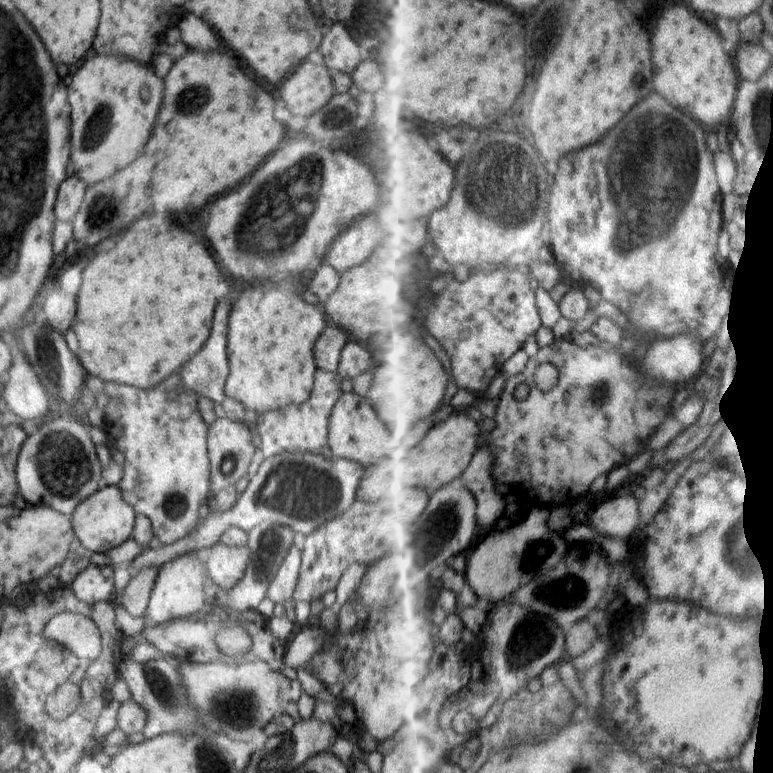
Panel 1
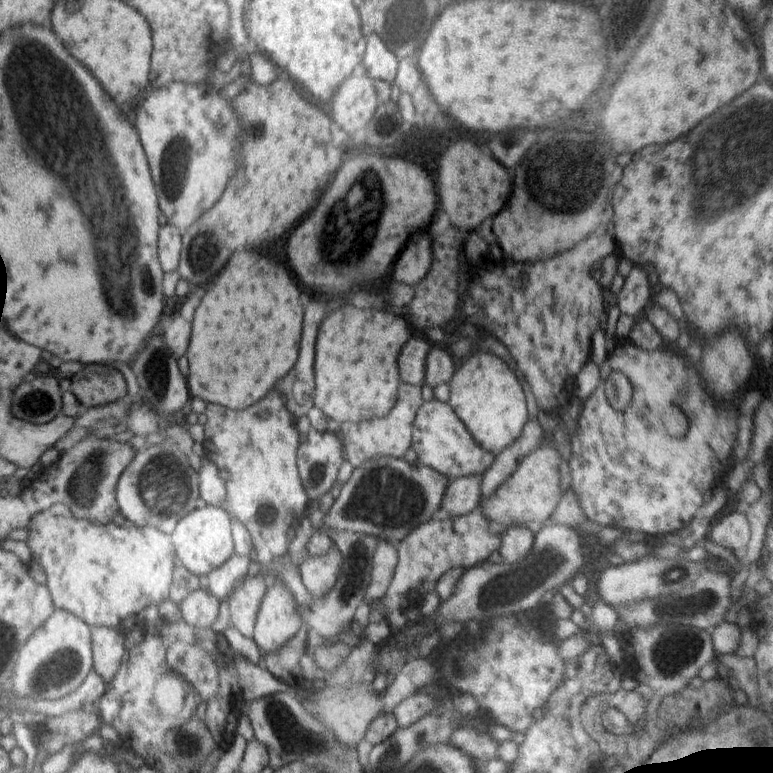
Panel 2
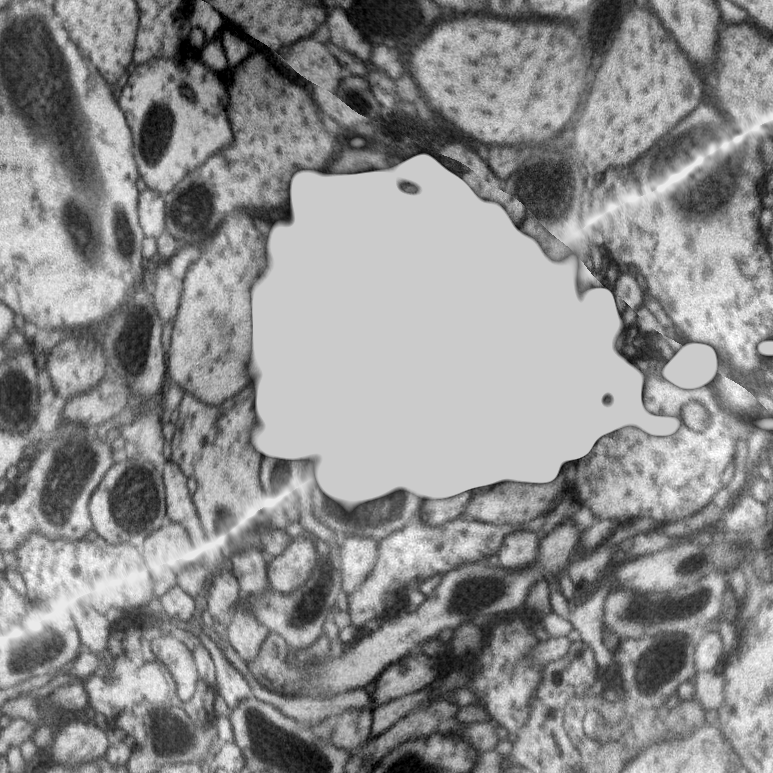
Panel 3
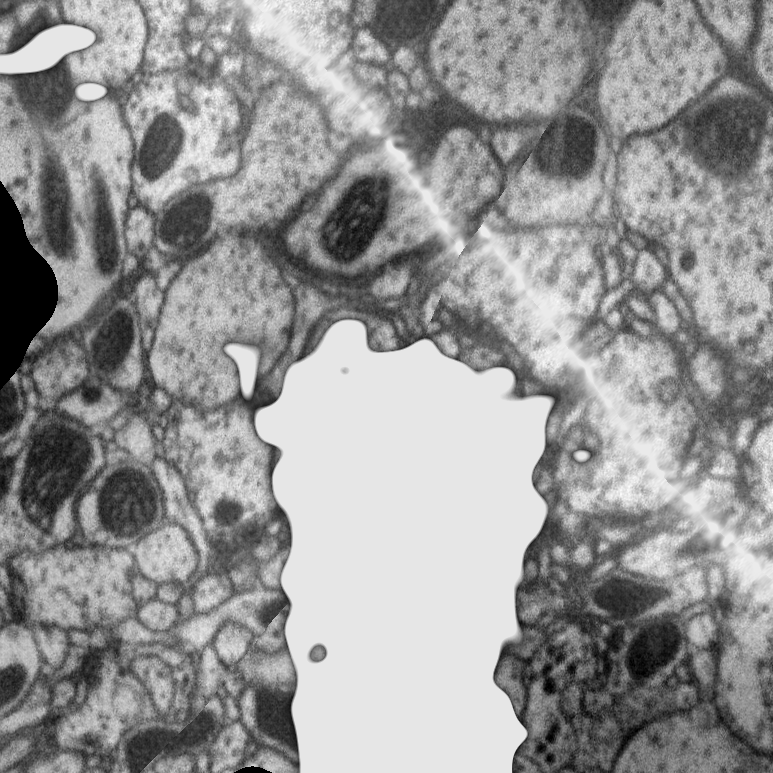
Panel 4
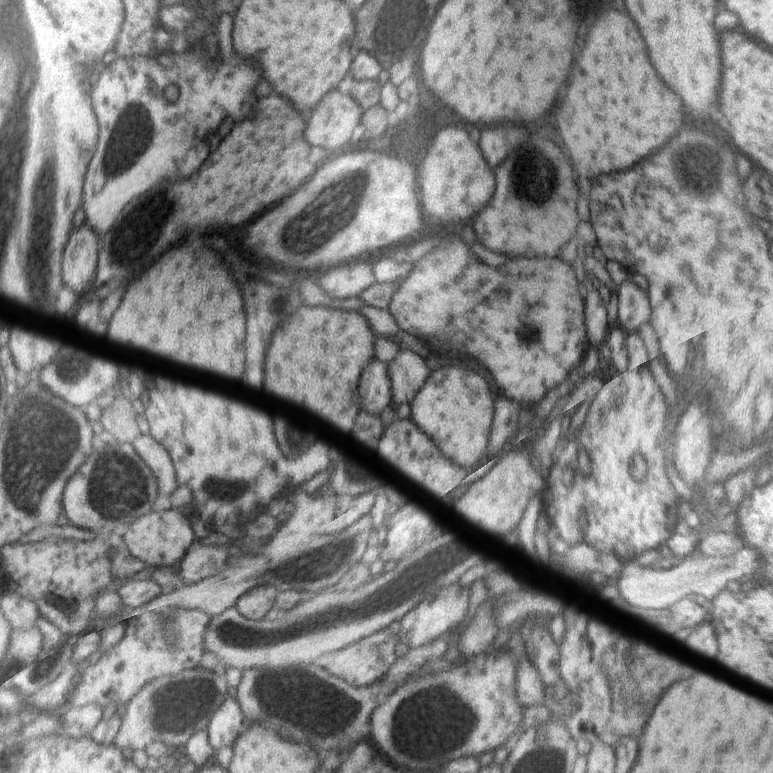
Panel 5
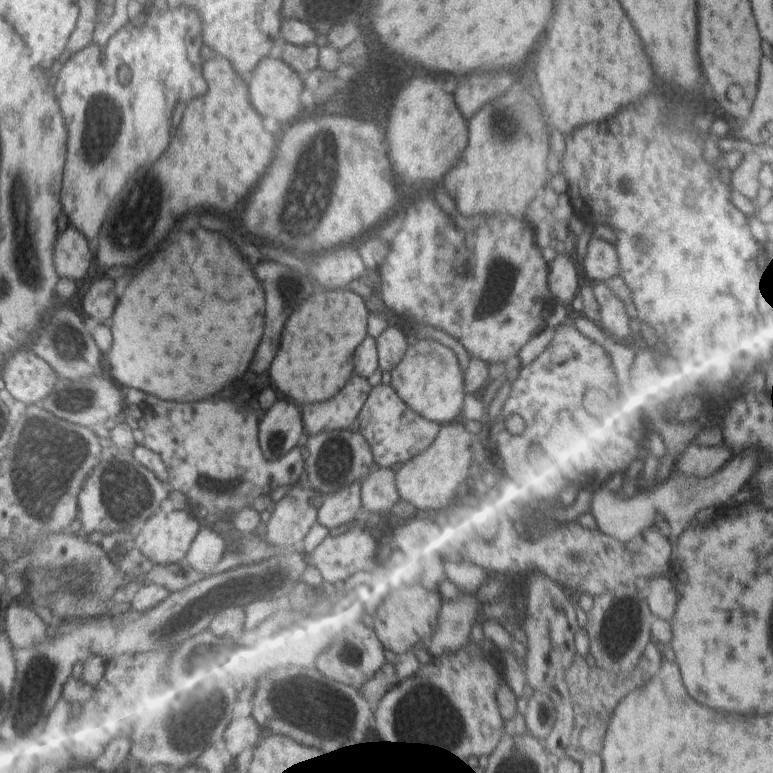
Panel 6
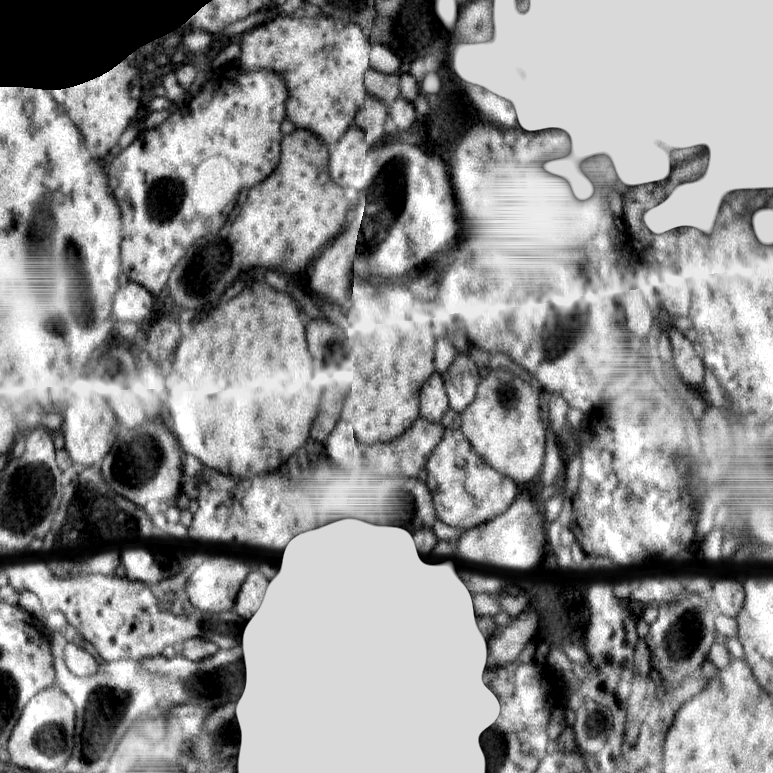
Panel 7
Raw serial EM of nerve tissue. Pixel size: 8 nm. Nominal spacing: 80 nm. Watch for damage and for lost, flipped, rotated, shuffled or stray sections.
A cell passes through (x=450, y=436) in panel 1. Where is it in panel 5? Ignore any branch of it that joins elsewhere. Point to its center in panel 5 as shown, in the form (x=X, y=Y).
(x=500, y=501)

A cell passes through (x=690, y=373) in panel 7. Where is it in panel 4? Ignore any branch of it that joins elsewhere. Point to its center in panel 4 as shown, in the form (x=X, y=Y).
(x=668, y=321)

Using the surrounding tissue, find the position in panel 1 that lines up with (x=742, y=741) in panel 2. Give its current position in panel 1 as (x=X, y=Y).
(x=572, y=752)

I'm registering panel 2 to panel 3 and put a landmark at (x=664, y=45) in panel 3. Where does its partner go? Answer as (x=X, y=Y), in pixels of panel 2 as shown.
(x=717, y=25)

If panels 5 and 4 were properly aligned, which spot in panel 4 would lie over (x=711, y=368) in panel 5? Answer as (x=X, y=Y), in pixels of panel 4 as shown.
(x=700, y=335)

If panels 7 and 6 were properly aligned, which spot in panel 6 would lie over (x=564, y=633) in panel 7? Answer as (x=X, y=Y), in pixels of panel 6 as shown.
(x=509, y=611)

